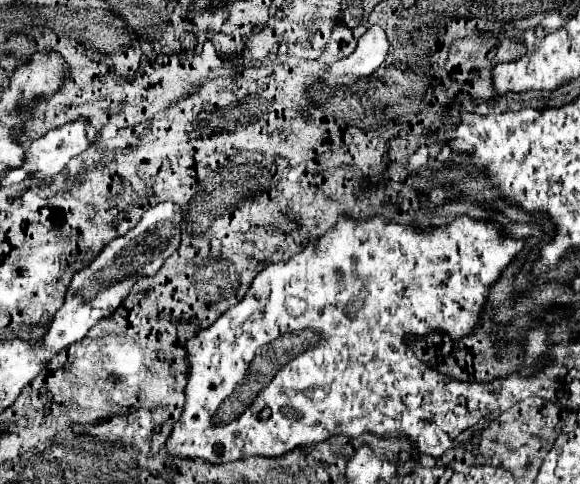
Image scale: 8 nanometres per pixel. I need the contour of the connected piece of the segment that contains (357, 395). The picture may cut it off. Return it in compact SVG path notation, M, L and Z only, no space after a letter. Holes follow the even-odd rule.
M343 216L331 232L327 232L317 242L309 242L307 248L301 254L293 256L287 264L277 262L277 264L267 266L263 272L259 272L257 278L253 280L251 288L247 290L245 298L237 306L229 308L207 330L199 332L195 338L191 338L187 342L187 358L191 362L191 376L189 376L189 382L185 386L187 402L183 406L181 420L173 426L173 432L171 432L169 440L167 440L167 452L169 454L189 456L189 458L203 458L203 460L213 462L213 464L223 464L223 462L233 462L233 460L251 458L251 456L283 456L285 452L293 450L297 446L325 442L331 436L343 434L343 436L355 440L361 434L369 432L369 434L375 434L379 438L389 438L389 436L407 438L411 442L411 446L417 448L419 452L423 452L427 456L433 456L433 458L439 458L445 450L455 446L455 440L457 440L457 436L461 432L473 428L481 418L495 420L501 412L509 410L515 402L519 402L519 400L523 400L527 396L541 396L541 398L549 398L549 400L557 398L559 382L555 384L555 378L559 376L559 364L549 364L545 370L541 370L535 378L529 378L529 380L523 380L519 376L509 376L509 378L487 382L487 384L457 382L457 380L451 380L449 376L443 376L443 374L427 368L427 364L419 362L413 356L411 348L407 348L405 342L403 342L403 338L407 334L427 334L429 330L435 330L435 328L441 330L441 332L447 332L453 340L457 340L457 338L461 338L465 334L471 334L475 324L479 322L479 316L481 316L481 310L483 310L483 302L487 300L491 284L497 280L501 270L511 262L511 258L521 250L521 242L505 244L505 236L503 236L503 232L501 232L501 228L497 224L475 222L475 220L469 220L467 216L459 216L449 226L437 228L433 232L419 232L413 226L399 226L399 224L383 222L383 220L385 220L383 216L373 216L373 220L369 220L369 222L357 222L357 220L349 220L349 218ZM265 348L267 350L271 348L271 352L275 350L275 360L273 362L279 364L279 370L273 374L273 380L269 382L269 386L265 386L261 392L257 392L253 404L249 404L243 410L243 414L239 414L237 418L231 418L227 422L217 420L215 416L217 416L219 408L223 406L223 402L233 394L233 388L239 388L245 382L253 358Z

